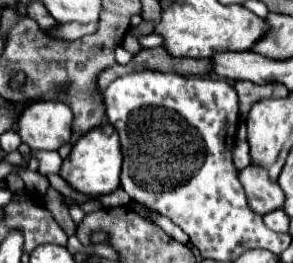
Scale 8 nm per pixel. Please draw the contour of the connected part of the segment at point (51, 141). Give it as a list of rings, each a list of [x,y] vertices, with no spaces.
[[[62,101],[30,103],[18,117],[18,135],[31,150],[57,150],[72,137],[72,109]]]

